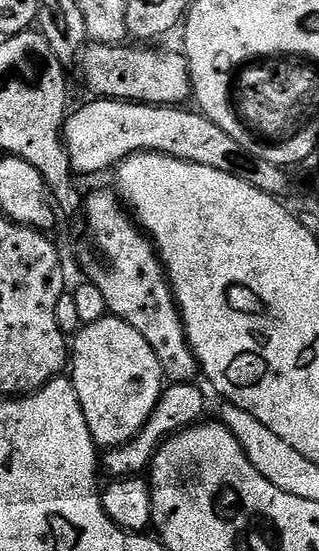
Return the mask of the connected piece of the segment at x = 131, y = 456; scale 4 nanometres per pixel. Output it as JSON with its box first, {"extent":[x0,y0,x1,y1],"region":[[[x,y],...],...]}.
{"extent":[103,383,205,479],"region":[[[190,383],[187,385],[170,384],[162,392],[157,400],[157,406],[149,421],[138,431],[137,436],[126,445],[119,445],[115,449],[108,450],[103,457],[103,469],[113,479],[141,475],[148,470],[149,462],[153,460],[153,454],[161,446],[161,442],[172,437],[174,433],[182,429],[190,429],[193,425],[204,422],[205,417],[205,393],[200,389],[200,384]]]}

